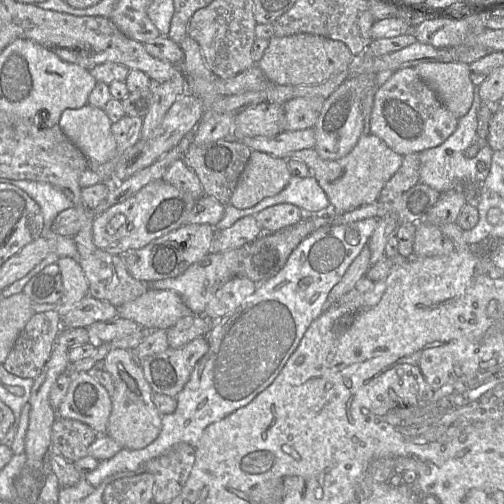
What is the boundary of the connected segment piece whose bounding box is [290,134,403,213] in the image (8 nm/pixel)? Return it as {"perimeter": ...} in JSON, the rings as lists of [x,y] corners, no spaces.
{"perimeter":[[[368,134],[361,135],[351,152],[337,160],[322,159],[315,148],[295,151],[290,158],[300,160],[307,165],[311,175],[315,177],[330,202],[330,212],[340,213],[377,202],[385,184],[400,168],[403,156],[389,148],[379,137],[373,134]]]}

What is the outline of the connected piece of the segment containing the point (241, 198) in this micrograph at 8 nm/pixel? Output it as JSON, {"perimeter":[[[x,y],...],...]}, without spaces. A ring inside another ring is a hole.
{"perimeter":[[[252,151],[230,203],[238,209],[251,208],[282,191],[291,177],[287,159]]]}

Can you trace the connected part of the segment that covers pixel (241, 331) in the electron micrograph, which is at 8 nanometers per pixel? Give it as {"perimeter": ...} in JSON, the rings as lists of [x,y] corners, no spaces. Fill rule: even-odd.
{"perimeter":[[[366,218],[343,225],[323,226],[304,238],[275,276],[258,283],[250,297],[212,326],[206,335],[209,350],[197,362],[189,381],[175,397],[176,410],[162,415],[158,437],[145,448],[122,448],[113,457],[101,460],[97,468],[86,474],[86,480],[96,488],[108,476],[135,471],[178,443],[197,447],[208,425],[249,404],[272,384],[309,326],[327,308],[330,291],[368,244],[377,225],[378,219]]]}

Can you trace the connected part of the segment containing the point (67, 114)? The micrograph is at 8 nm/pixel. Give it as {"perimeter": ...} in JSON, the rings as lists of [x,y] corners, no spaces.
{"perimeter":[[[86,104],[63,111],[58,123],[63,134],[84,154],[90,165],[106,163],[115,156],[112,122],[103,109]]]}

